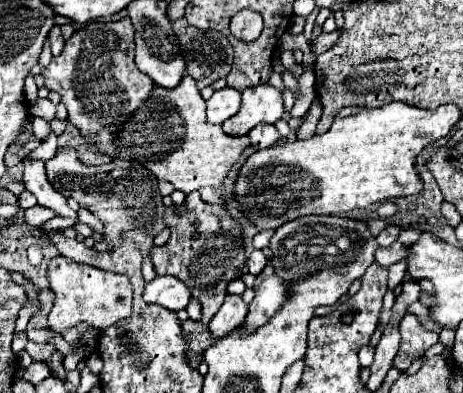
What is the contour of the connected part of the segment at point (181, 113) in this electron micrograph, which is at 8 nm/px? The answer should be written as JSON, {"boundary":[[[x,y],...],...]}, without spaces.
{"boundary":[[[188,75],[182,79],[182,83],[176,89],[154,87],[154,97],[150,97],[150,101],[148,101],[148,119],[144,123],[136,121],[136,117],[130,119],[130,123],[126,123],[122,127],[122,137],[118,137],[118,149],[120,149],[122,159],[142,161],[142,165],[146,165],[152,173],[156,173],[158,179],[172,183],[182,193],[198,191],[202,195],[202,201],[214,203],[214,205],[226,203],[222,183],[224,183],[230,167],[240,159],[242,151],[248,145],[250,145],[250,139],[246,135],[230,137],[222,131],[220,125],[210,125],[206,121],[206,101],[202,99],[202,95],[198,91],[196,81],[190,79]]]}

